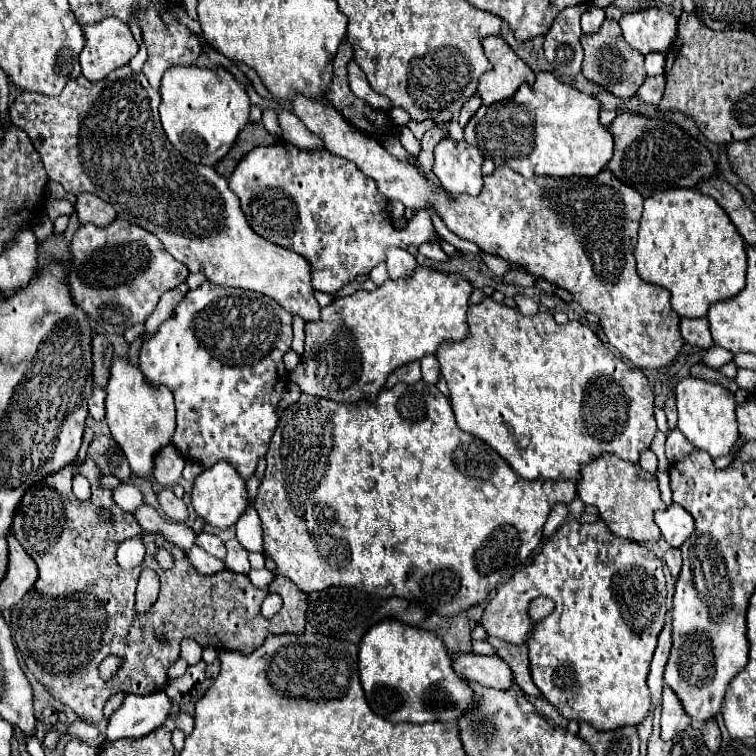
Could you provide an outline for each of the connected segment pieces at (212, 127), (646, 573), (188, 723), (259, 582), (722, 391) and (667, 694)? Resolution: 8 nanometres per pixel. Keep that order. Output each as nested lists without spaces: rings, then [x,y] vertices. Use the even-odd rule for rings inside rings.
[[[175,65],[161,79],[161,125],[169,141],[191,163],[217,165],[231,149],[235,137],[249,121],[249,95],[241,81],[223,67],[207,69],[197,65]]]
[[[567,521],[543,545],[531,565],[517,571],[497,589],[497,595],[485,607],[481,625],[493,637],[527,645],[533,683],[565,719],[587,721],[595,729],[611,731],[623,725],[639,725],[651,709],[647,673],[657,635],[665,625],[665,595],[663,561],[653,551],[613,535],[603,521]],[[537,597],[549,597],[555,603],[555,609],[541,621],[529,617],[529,603]]]
[[[177,713],[175,723],[177,723],[177,729],[181,729],[185,735],[189,735],[193,731],[193,717],[187,713]]]
[[[251,569],[251,571],[249,571],[249,579],[253,581],[255,587],[259,587],[259,589],[267,589],[267,587],[273,583],[275,577],[273,577],[273,573],[267,571],[267,569],[261,569],[261,571]]]
[[[685,377],[677,383],[677,427],[695,447],[705,449],[713,459],[727,455],[739,437],[735,407],[735,395],[719,383],[711,383],[697,377]]]
[[[663,687],[663,713],[661,713],[661,737],[669,741],[685,727],[691,725],[691,717],[685,713],[679,697],[673,693],[671,687]]]

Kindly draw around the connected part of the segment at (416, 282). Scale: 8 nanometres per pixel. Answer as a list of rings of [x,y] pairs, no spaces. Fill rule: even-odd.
[[[419,265],[409,279],[389,279],[375,291],[359,289],[349,297],[335,299],[331,305],[321,307],[319,321],[305,323],[305,357],[295,371],[297,383],[305,393],[313,397],[327,397],[343,403],[375,399],[389,373],[393,373],[399,365],[421,359],[425,355],[435,355],[439,343],[459,341],[467,335],[467,309],[471,291],[473,287],[463,275],[441,273]]]

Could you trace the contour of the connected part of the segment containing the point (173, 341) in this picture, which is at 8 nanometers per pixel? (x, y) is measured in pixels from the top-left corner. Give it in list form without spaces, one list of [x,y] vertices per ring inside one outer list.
[[[205,281],[199,289],[187,293],[173,315],[159,329],[143,337],[139,351],[139,369],[153,385],[167,385],[175,395],[177,429],[171,443],[185,459],[199,461],[203,469],[219,461],[231,463],[243,479],[249,479],[259,457],[267,453],[271,433],[277,425],[277,403],[285,391],[283,355],[291,349],[291,315],[271,297],[233,287],[219,287]]]

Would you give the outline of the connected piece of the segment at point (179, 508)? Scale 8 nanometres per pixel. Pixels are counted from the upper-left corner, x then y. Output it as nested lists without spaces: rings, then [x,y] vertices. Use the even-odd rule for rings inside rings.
[[[163,489],[157,497],[159,497],[159,505],[163,507],[165,515],[171,521],[177,521],[177,523],[185,523],[187,521],[187,517],[189,517],[187,505],[185,505],[183,499],[177,499],[171,489]]]

